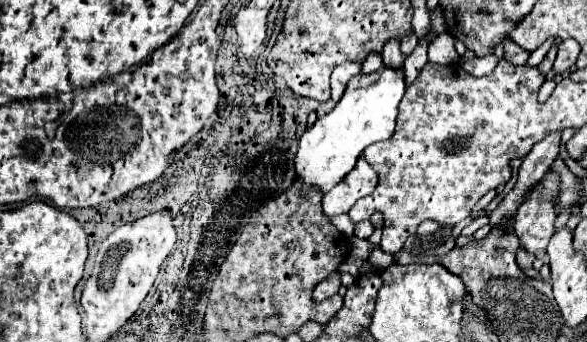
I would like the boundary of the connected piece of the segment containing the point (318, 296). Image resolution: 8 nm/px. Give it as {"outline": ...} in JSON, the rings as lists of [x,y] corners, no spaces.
{"outline":[[[331,273],[327,279],[323,279],[317,287],[315,287],[315,291],[313,291],[313,299],[315,301],[325,301],[325,299],[329,299],[331,295],[335,295],[337,291],[339,291],[339,287],[341,287],[341,273]]]}

